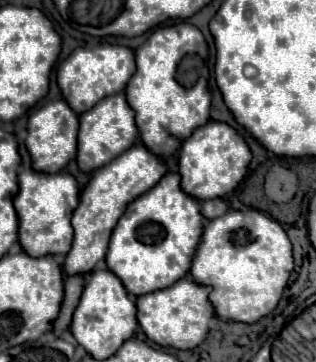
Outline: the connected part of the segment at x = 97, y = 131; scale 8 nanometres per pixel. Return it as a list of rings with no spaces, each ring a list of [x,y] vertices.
[[[118,92],[102,98],[92,110],[80,114],[80,130],[78,130],[78,168],[90,172],[94,168],[104,166],[122,150],[128,150],[138,140],[138,126],[134,120],[134,110],[130,108],[126,94]]]

